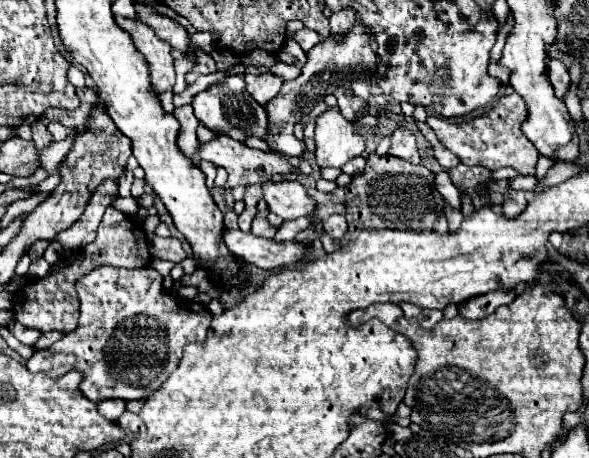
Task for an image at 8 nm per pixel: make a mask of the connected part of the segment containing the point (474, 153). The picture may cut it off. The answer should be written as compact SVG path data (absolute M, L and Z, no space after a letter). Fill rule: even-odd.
M513 92L509 96L499 98L499 102L493 108L489 108L483 116L473 118L471 122L455 124L455 122L445 120L441 116L429 116L427 124L433 128L439 142L447 150L457 154L461 158L461 162L465 162L469 166L483 164L489 170L497 170L497 168L503 168L503 166L513 166L523 176L527 176L527 174L535 174L535 164L537 164L539 152L519 130L521 120L525 120L525 102L521 100L521 96L517 96Z

